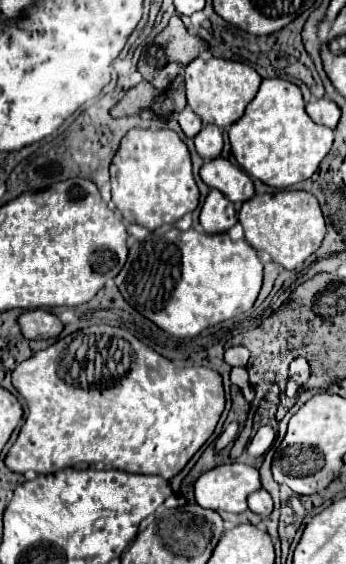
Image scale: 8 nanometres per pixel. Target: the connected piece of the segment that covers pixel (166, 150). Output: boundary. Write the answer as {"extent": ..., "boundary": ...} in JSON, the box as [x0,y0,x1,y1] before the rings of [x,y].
{"extent":[111,130,199,230],"boundary":[[[129,130],[127,136],[121,140],[121,146],[111,162],[111,192],[111,200],[125,220],[145,226],[149,230],[175,224],[187,212],[193,212],[199,204],[199,188],[193,180],[191,158],[185,142],[173,130]]]}

